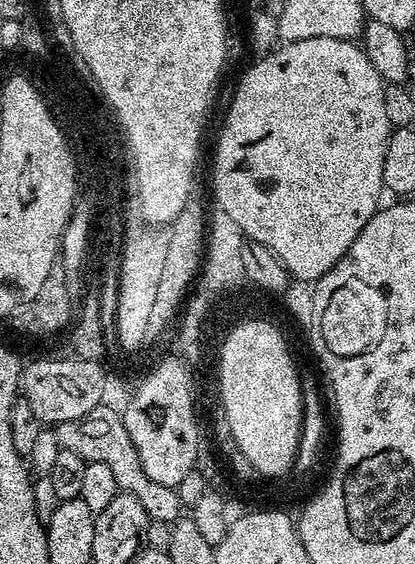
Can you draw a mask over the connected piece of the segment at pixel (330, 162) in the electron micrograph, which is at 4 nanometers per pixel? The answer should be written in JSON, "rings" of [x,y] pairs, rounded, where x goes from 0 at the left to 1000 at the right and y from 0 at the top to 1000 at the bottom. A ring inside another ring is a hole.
{"rings":[[[749,67],[667,80],[653,96],[614,105],[617,112],[590,128],[559,167],[559,183],[549,188],[549,204],[540,209],[540,225],[530,230],[530,246],[520,252],[520,289],[511,294],[511,337],[520,342],[520,358],[533,365],[540,387],[552,387],[588,413],[588,420],[641,433],[665,449],[665,457],[694,479],[706,495],[757,504],[853,433],[863,411],[882,404],[882,397],[906,379],[918,363],[916,344],[928,342],[920,319],[920,291],[930,277],[930,255],[940,236],[940,222],[930,209],[923,184],[928,147],[916,131],[892,113],[875,87],[855,73],[836,67]]]}

